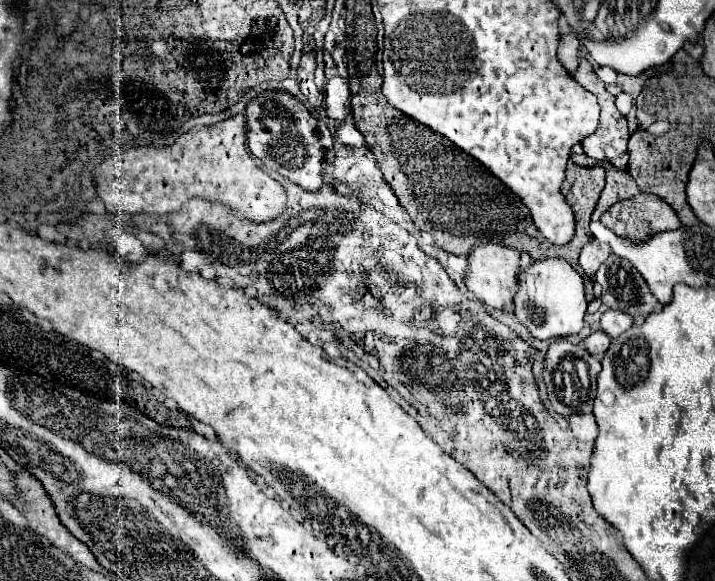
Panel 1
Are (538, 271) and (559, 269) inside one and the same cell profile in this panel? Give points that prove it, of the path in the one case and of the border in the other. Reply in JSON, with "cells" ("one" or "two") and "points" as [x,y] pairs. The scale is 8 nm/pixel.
{"cells":"one","points":[[547,267]]}

